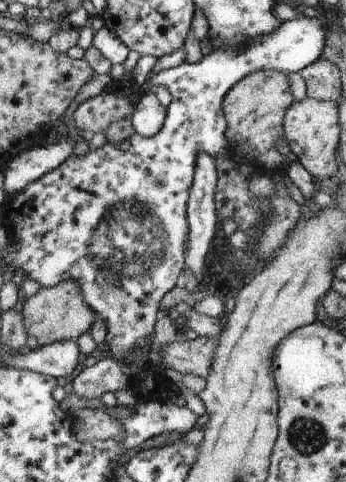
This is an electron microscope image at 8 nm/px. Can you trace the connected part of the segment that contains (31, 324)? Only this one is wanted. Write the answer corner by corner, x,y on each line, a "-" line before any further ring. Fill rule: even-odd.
66,280
53,288
40,288
36,294
25,300
21,316
27,338
35,337
42,345
76,340
81,334
89,333
97,320
89,304
83,300
79,283
73,280

